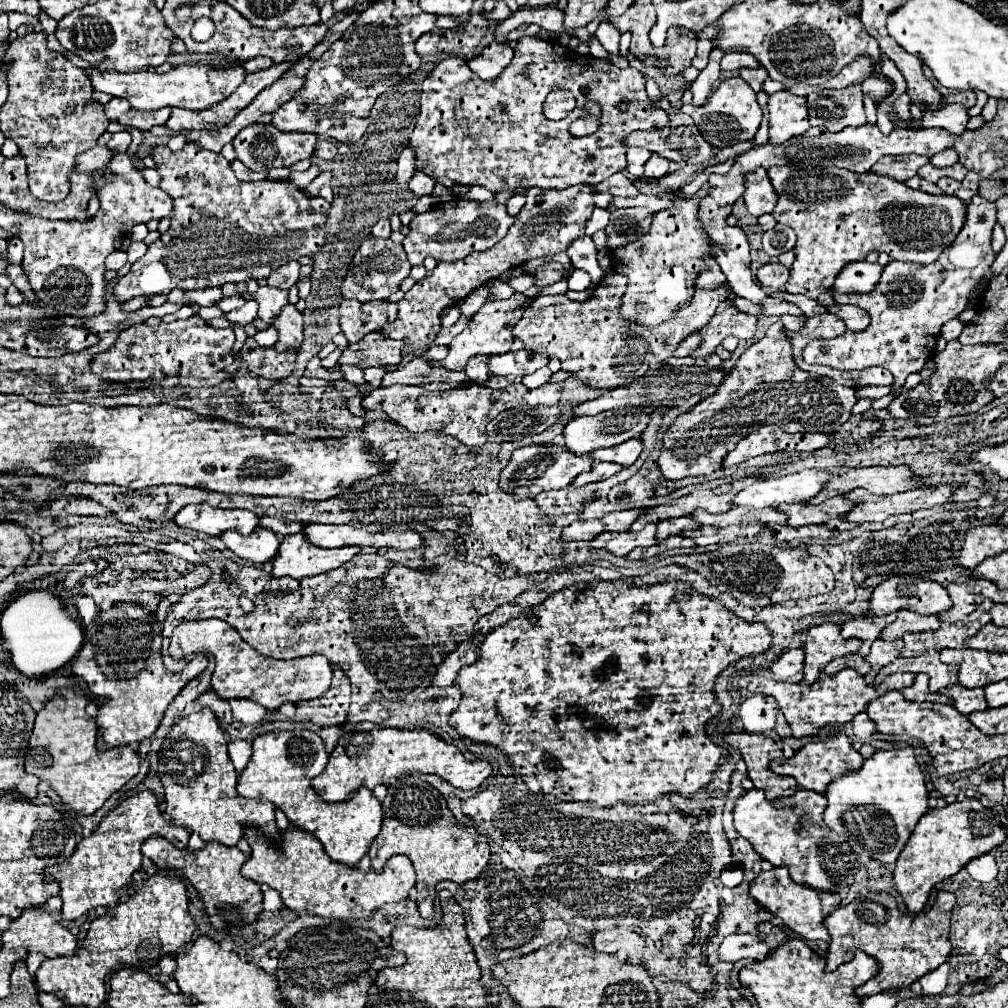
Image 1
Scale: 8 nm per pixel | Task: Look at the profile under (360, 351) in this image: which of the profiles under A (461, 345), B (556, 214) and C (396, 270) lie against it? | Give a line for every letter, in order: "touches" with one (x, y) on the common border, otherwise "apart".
A: apart
B: touches (393, 339)
C: apart

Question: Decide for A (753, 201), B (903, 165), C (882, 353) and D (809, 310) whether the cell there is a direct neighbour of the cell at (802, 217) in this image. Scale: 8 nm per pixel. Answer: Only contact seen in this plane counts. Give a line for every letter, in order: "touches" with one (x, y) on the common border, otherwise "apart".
A: touches (774, 189)
B: touches (888, 175)
C: touches (942, 252)
D: touches (799, 293)

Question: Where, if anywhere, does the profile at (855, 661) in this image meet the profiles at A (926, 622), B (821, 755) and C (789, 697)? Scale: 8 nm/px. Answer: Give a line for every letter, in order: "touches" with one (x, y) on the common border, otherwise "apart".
A: apart
B: apart
C: touches (842, 670)

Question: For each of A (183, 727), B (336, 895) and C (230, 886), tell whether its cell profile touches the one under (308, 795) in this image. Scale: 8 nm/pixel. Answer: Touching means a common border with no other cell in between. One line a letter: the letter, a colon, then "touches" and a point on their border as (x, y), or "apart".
A: touches (252, 799)
B: touches (323, 847)
C: apart

